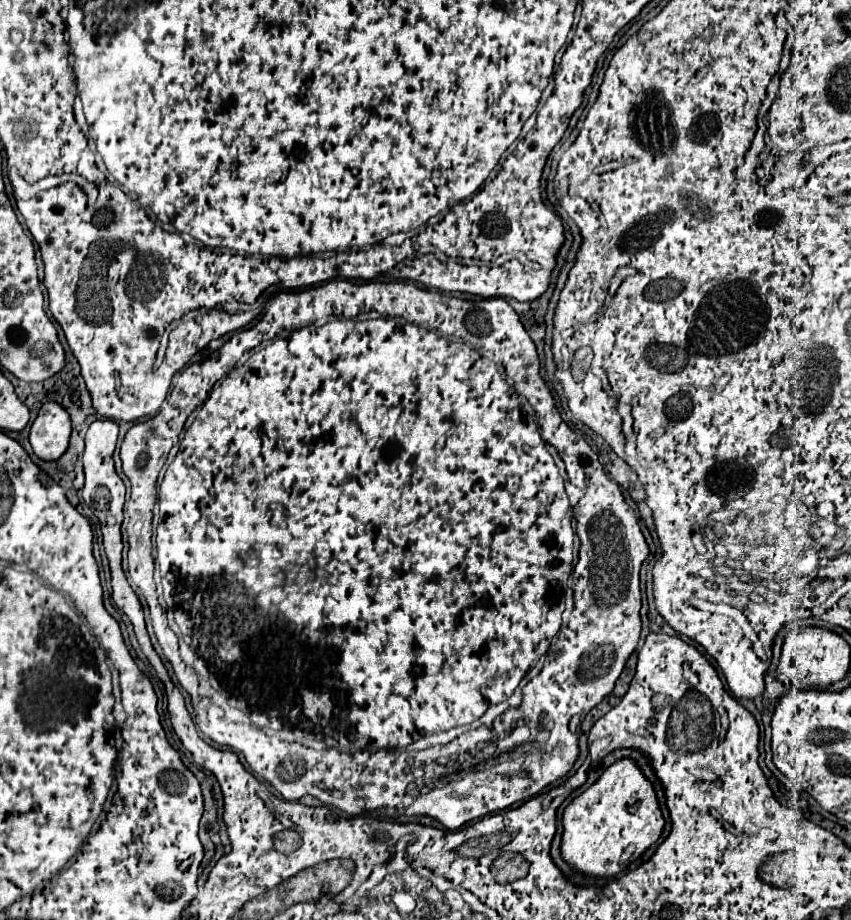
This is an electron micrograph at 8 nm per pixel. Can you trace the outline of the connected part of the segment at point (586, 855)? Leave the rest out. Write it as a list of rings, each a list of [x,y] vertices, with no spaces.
[[[622,759],[608,767],[592,787],[564,809],[560,851],[566,863],[586,875],[614,877],[620,873],[620,855],[624,849],[640,845],[640,851],[646,851],[658,841],[662,829],[664,819],[652,783],[640,773],[632,759]]]

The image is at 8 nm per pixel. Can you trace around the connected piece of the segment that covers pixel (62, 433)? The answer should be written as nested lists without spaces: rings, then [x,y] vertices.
[[[54,401],[42,405],[36,421],[30,427],[30,445],[42,461],[56,461],[68,449],[70,415]]]

